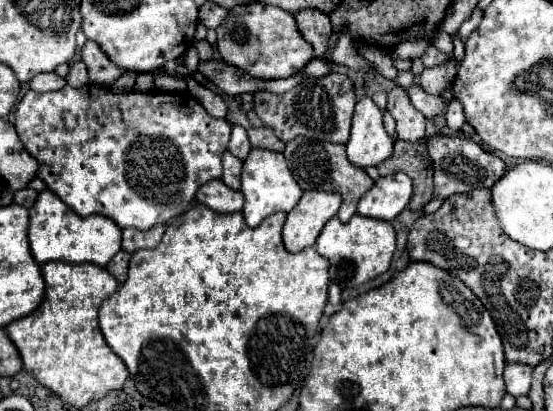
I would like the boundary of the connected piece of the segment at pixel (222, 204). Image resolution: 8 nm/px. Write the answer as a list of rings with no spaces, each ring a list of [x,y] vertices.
[[[214,179],[214,181],[208,181],[206,185],[202,185],[196,193],[196,199],[198,199],[198,203],[208,205],[216,213],[242,211],[242,205],[244,205],[244,195],[240,191],[226,187],[224,181],[220,181],[220,179]]]

